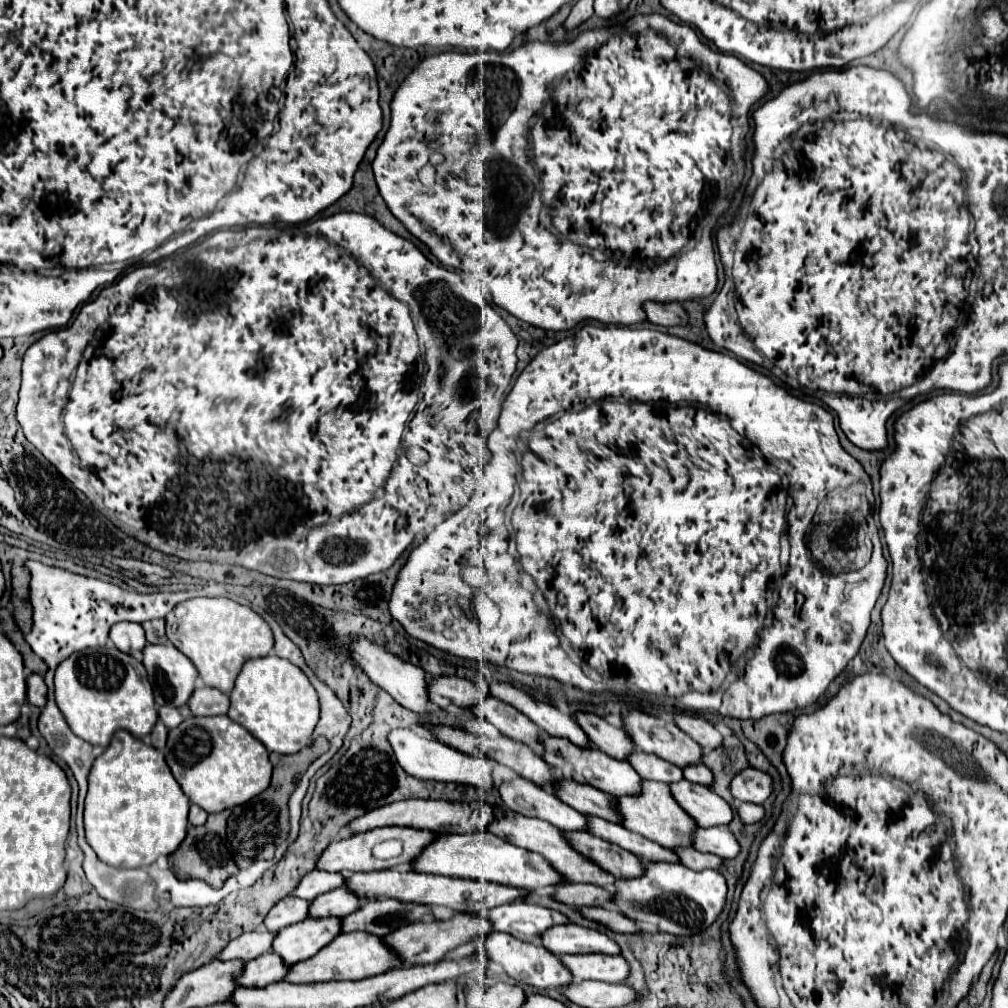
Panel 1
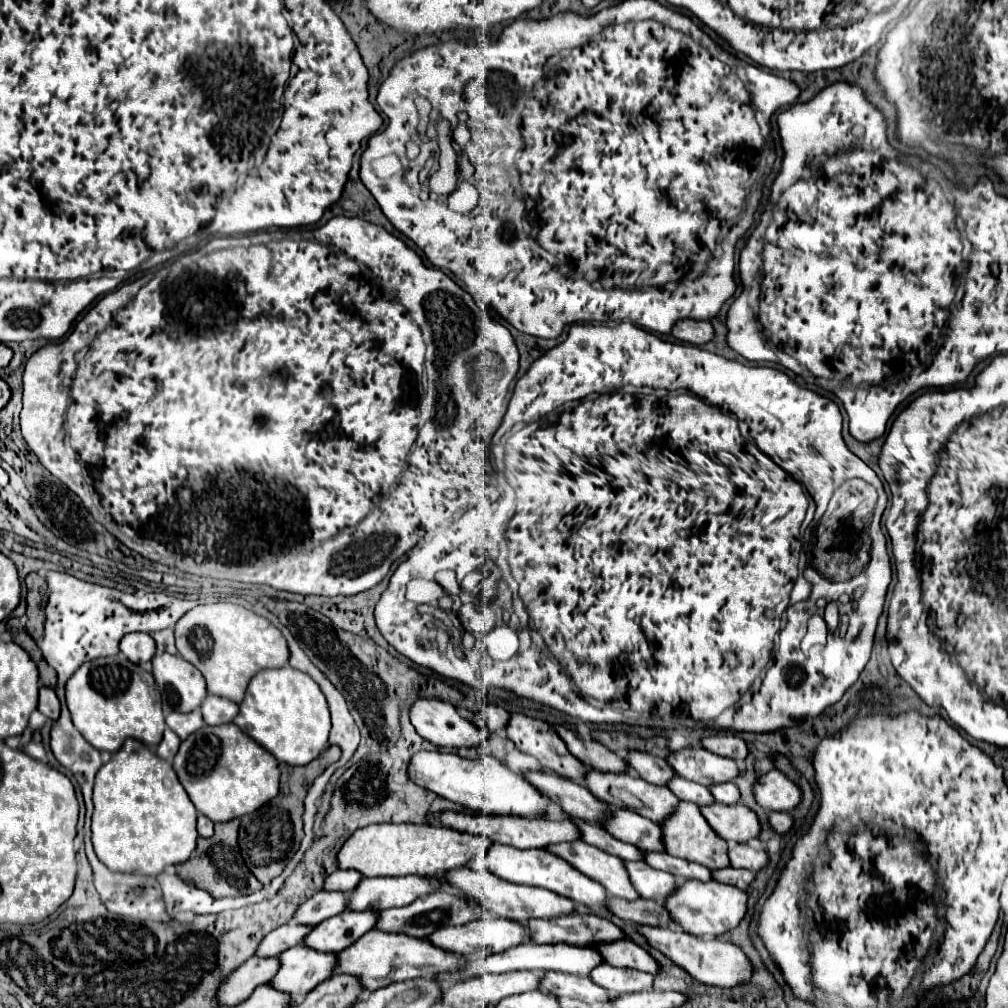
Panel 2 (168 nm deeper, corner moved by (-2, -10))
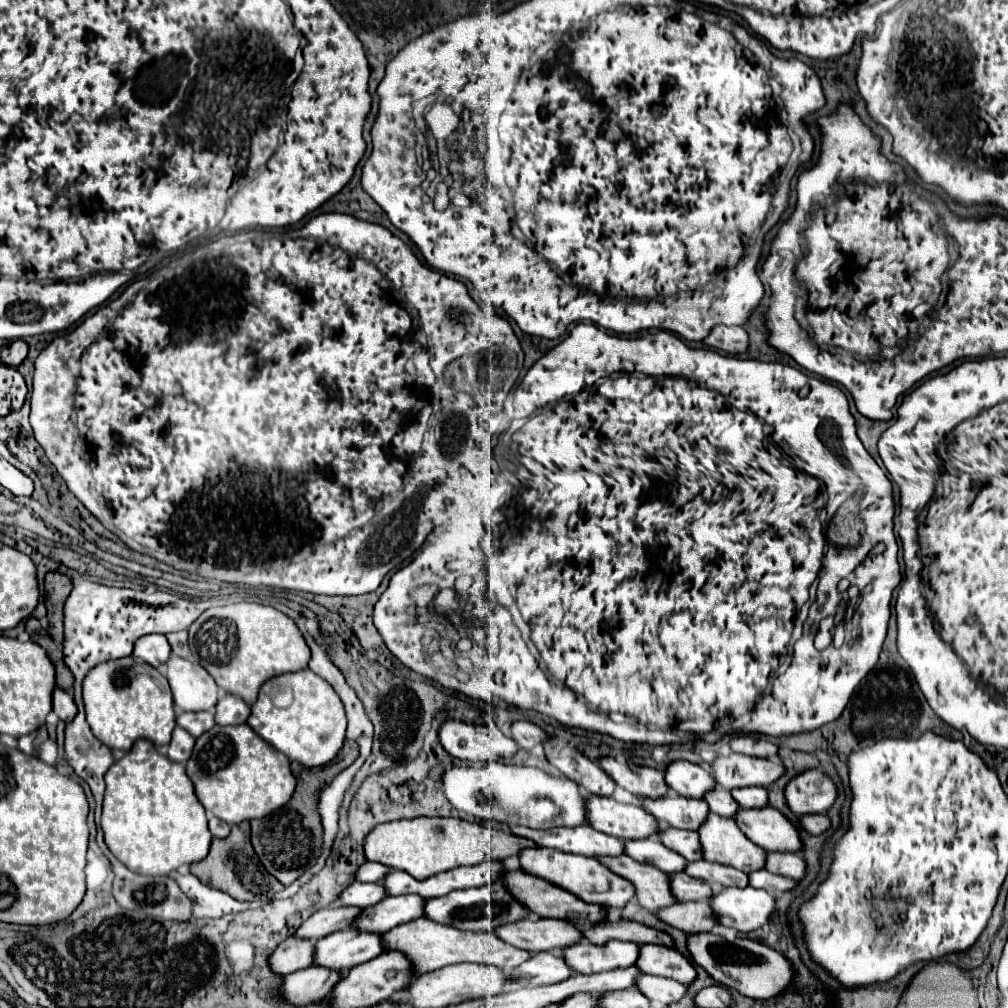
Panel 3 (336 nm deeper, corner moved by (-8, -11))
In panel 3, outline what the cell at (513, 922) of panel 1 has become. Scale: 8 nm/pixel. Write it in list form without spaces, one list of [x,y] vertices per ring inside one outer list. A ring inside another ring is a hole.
[[[624,919],[602,923],[602,927],[590,927],[590,931],[584,931],[584,937],[590,943],[604,943],[606,939],[626,939],[640,945],[658,943],[658,945],[674,947],[674,939],[668,933],[636,921],[624,921]]]

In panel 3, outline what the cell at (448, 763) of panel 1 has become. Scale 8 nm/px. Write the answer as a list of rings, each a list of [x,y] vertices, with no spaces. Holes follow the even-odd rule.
[[[488,763],[486,767],[454,767],[444,773],[444,793],[456,809],[484,821],[496,819],[532,829],[580,827],[588,823],[586,801],[578,785],[570,779],[554,779],[548,773],[534,767],[518,767],[504,763]],[[508,791],[512,793],[504,795]],[[474,797],[484,797],[484,799],[474,801]]]

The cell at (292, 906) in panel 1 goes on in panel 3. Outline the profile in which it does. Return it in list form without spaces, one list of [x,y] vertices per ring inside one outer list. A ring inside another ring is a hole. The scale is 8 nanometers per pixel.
[[[354,881],[346,891],[342,891],[340,899],[344,905],[356,905],[356,907],[370,907],[386,897],[386,887],[380,883],[360,883]]]

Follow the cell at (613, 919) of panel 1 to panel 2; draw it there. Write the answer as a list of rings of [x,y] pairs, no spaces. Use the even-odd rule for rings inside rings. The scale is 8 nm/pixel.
[[[634,926],[636,932],[640,936],[644,936],[644,940],[656,948],[658,952],[662,952],[664,956],[668,956],[674,964],[678,964],[680,968],[684,968],[692,978],[710,984],[710,986],[724,986],[724,988],[732,988],[736,984],[748,982],[750,980],[750,964],[744,956],[744,952],[724,940],[696,940],[694,936],[688,936],[680,930],[674,928],[656,928],[656,926]]]

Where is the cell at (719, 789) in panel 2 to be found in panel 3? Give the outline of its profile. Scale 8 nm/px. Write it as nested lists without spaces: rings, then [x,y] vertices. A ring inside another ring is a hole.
[[[742,787],[732,791],[734,799],[742,809],[760,809],[768,805],[768,789],[766,787]]]

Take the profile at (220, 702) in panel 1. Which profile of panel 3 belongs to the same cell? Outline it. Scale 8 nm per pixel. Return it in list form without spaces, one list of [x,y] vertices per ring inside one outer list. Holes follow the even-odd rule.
[[[224,695],[216,705],[218,725],[242,725],[250,717],[250,705],[236,695]]]

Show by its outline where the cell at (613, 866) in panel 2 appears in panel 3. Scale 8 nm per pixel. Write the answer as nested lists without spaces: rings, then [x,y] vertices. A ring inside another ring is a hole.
[[[628,855],[606,857],[606,859],[598,859],[598,861],[602,865],[606,865],[610,871],[614,871],[614,873],[622,875],[624,879],[630,879],[630,883],[634,883],[636,899],[644,909],[656,913],[662,907],[676,903],[676,899],[670,891],[668,875],[658,871],[656,867],[638,863]]]

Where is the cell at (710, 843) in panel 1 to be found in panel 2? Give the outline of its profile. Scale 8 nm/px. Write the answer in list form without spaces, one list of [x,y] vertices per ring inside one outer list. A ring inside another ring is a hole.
[[[756,838],[741,844],[730,844],[728,846],[728,858],[730,858],[730,866],[746,868],[752,872],[764,868],[768,862],[766,852]]]

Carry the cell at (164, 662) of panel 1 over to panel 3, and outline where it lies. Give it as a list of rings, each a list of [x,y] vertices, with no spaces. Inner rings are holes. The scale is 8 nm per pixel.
[[[172,655],[166,677],[178,711],[208,711],[216,707],[218,685],[202,665]]]

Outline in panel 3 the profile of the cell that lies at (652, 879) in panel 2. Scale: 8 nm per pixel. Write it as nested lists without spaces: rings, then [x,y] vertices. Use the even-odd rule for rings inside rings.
[[[686,873],[670,875],[670,889],[678,901],[708,901],[714,895],[712,887],[706,881],[694,879]]]

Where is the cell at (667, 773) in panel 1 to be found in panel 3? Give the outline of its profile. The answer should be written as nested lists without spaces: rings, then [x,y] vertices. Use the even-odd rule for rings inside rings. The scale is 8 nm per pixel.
[[[714,789],[710,791],[710,795],[706,795],[704,799],[710,805],[712,813],[718,813],[722,817],[734,817],[742,807],[734,801],[734,797],[730,795],[730,791],[724,789]]]

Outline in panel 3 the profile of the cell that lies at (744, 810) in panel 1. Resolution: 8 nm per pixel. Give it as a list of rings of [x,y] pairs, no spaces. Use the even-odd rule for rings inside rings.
[[[822,813],[820,815],[802,815],[800,823],[808,833],[814,833],[814,835],[820,835],[830,827],[828,815],[822,815]]]

